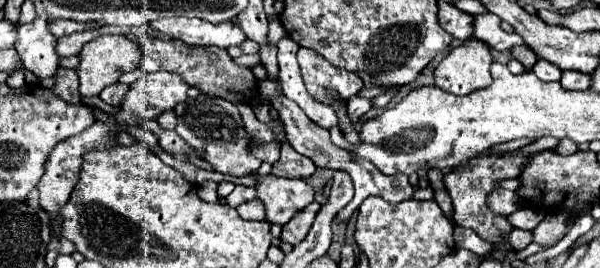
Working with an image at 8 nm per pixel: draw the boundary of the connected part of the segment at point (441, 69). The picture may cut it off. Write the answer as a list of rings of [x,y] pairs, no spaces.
[[[472,37],[466,43],[454,47],[436,67],[436,85],[454,95],[468,95],[492,81],[490,63],[490,47],[484,41]]]

